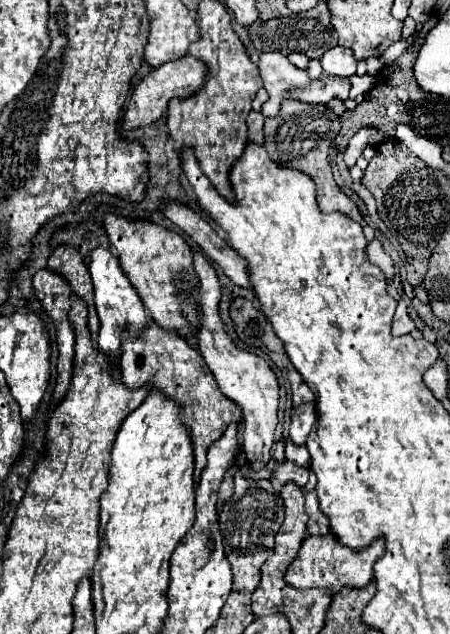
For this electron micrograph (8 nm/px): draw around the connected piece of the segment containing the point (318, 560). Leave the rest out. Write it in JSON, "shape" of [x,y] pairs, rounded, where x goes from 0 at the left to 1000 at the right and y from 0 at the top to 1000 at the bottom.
{"shape":[[[707,844],[707,847],[684,847],[667,869],[662,879],[653,882],[653,888],[640,894],[636,901],[636,920],[653,929],[689,929],[689,926],[707,926],[707,929],[729,929],[733,938],[756,935],[764,926],[813,926],[827,916],[827,891],[836,888],[840,879],[853,875],[853,856],[849,850],[836,850],[822,863],[813,863],[809,869],[782,869],[764,860],[756,860],[751,853],[742,853],[742,844]]]}

